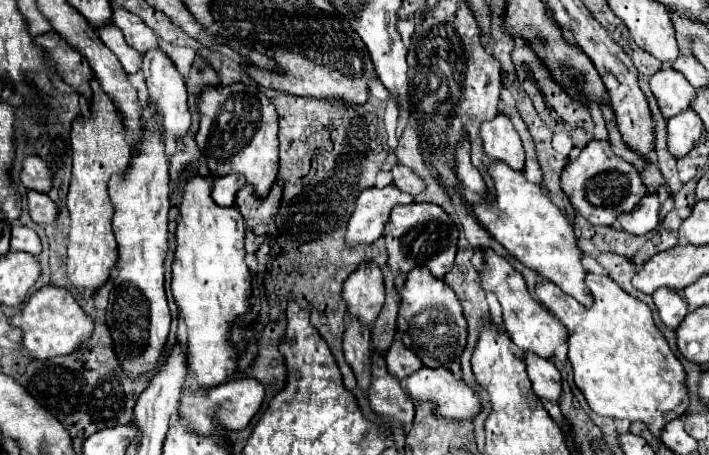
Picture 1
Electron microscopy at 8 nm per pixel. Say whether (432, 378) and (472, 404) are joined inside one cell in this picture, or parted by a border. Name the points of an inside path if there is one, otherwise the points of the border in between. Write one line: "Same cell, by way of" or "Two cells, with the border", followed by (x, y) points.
Same cell, by way of (449, 395)

